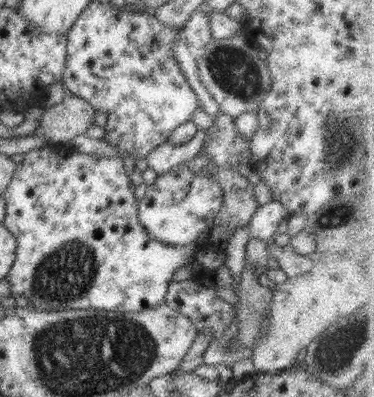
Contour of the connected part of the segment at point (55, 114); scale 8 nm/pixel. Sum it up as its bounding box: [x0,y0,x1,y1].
[33,94,97,146]

